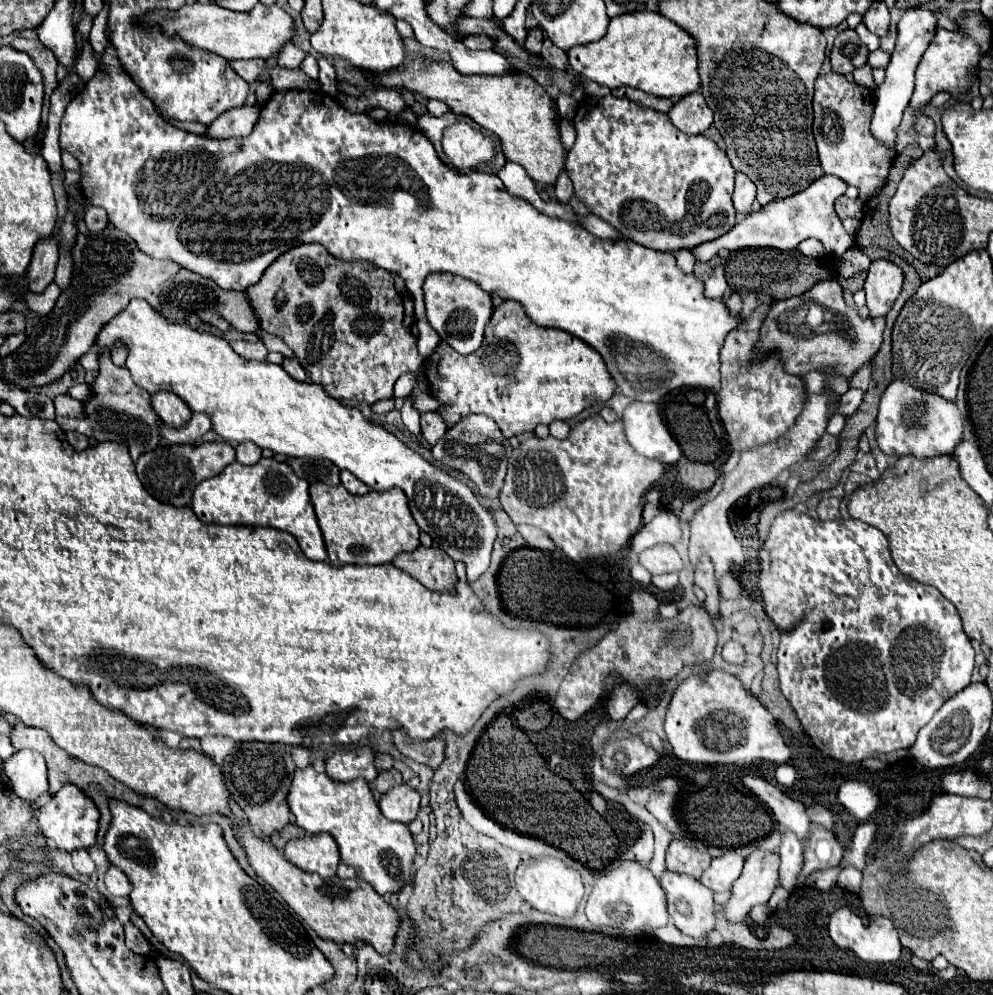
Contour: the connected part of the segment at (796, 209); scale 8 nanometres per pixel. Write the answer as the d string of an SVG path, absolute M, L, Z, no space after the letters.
M821 176L815 182L809 184L809 188L781 200L773 200L765 206L761 206L757 212L747 214L739 224L735 224L727 234L719 236L717 240L699 244L691 248L689 252L695 256L697 262L709 262L721 248L737 250L737 248L751 248L751 246L769 246L779 250L793 250L807 238L817 238L825 244L827 252L833 252L837 256L843 256L851 244L853 238L845 232L842 220L833 210L833 202L837 196L845 194L847 184L837 176Z

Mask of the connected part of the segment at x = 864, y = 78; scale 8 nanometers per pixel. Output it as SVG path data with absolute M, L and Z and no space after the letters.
M869 64L861 68L857 68L852 72L855 82L861 86L872 88L875 86L873 80L873 68Z

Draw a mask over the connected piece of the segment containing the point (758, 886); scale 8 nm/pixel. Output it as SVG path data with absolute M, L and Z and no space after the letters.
M757 850L753 852L751 856L745 858L745 866L743 866L743 872L739 876L739 880L733 884L731 888L731 900L727 904L723 904L725 908L725 916L733 922L739 922L739 920L745 920L749 910L755 906L755 904L767 904L767 900L771 898L773 894L773 888L779 884L779 856L777 854L771 854L767 850Z

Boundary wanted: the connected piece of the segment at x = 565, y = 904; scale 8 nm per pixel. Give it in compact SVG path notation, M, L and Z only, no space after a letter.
M539 856L523 862L515 872L515 884L523 900L529 902L535 910L557 914L561 918L573 916L583 898L583 882L579 872L567 866L563 860L551 856Z

